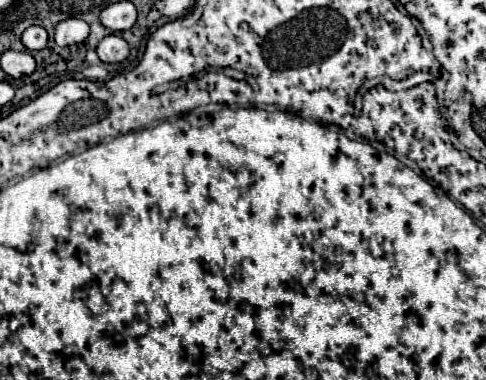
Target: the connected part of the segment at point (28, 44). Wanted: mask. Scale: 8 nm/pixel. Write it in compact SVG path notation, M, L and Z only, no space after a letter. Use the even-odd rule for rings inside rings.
M30 27L22 33L22 43L30 51L32 49L44 49L46 41L48 41L48 35L46 35L46 29L42 29L42 27Z

